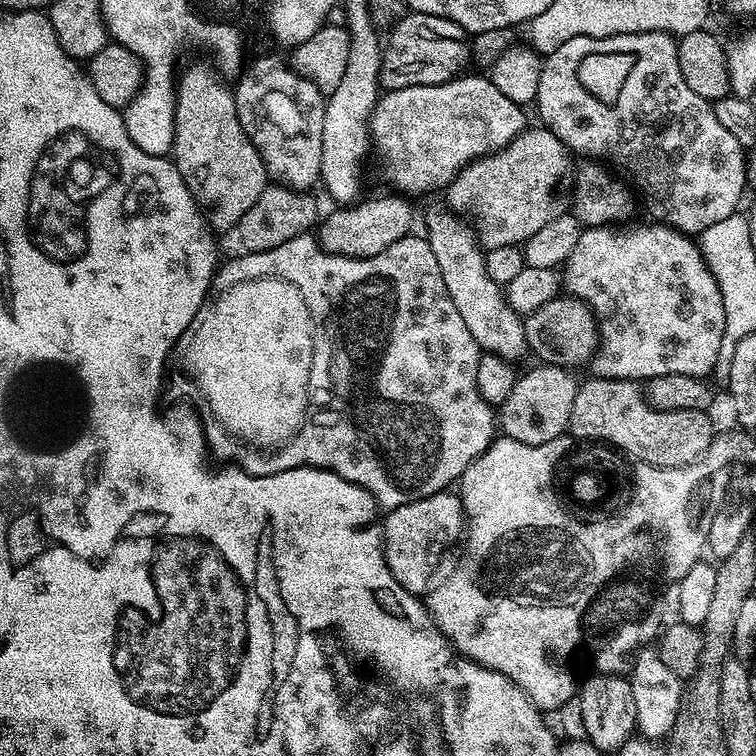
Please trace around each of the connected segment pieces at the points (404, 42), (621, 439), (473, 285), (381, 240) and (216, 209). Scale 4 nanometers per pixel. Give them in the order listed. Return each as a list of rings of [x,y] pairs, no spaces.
[[[412,12],[404,14],[391,25],[383,53],[388,55],[388,64],[381,62],[381,68],[388,68],[388,76],[380,76],[380,80],[388,80],[388,90],[405,88],[411,84],[445,84],[453,79],[461,70],[470,64],[470,36],[460,36],[460,48],[456,48],[456,64],[452,64],[452,52],[448,52],[448,32],[456,32],[458,25],[446,18],[437,16],[435,20],[424,20],[426,14]]]
[[[601,379],[594,383],[592,389],[577,387],[576,397],[570,406],[570,422],[568,432],[580,442],[603,442],[613,448],[633,450],[635,459],[650,462],[654,468],[684,468],[688,464],[696,464],[712,444],[714,430],[712,420],[707,411],[698,409],[656,409],[648,404],[639,383],[631,380]]]
[[[444,206],[430,209],[424,216],[424,224],[428,227],[426,239],[430,250],[434,250],[434,258],[438,258],[442,282],[476,343],[485,353],[501,356],[509,362],[527,357],[529,350],[522,316],[509,306],[505,289],[489,274],[486,252],[473,225],[463,215]]]
[[[400,194],[380,196],[377,200],[364,200],[351,206],[340,206],[318,224],[318,239],[324,251],[333,252],[336,256],[373,256],[382,254],[404,236],[413,231],[411,199]]]
[[[192,64],[179,73],[170,156],[197,205],[206,213],[207,223],[217,233],[231,233],[242,214],[269,187],[270,177],[236,113],[233,89],[224,85],[225,77],[209,64]]]

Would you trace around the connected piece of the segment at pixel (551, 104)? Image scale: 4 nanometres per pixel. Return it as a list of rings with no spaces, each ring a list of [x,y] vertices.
[[[635,32],[630,37],[629,48],[620,48],[617,52],[600,52],[596,57],[584,56],[580,60],[580,65],[576,68],[576,80],[580,84],[572,84],[567,88],[564,84],[556,84],[556,79],[560,76],[560,68],[556,65],[557,57],[552,54],[545,55],[540,65],[540,85],[538,86],[538,105],[540,112],[544,115],[543,127],[551,128],[565,148],[573,153],[585,152],[588,158],[604,158],[609,156],[620,168],[629,168],[632,171],[632,180],[640,187],[640,192],[644,195],[644,200],[648,203],[648,212],[653,221],[669,224],[671,228],[676,228],[679,232],[689,234],[699,234],[705,232],[714,222],[722,222],[722,218],[730,218],[739,208],[740,199],[744,196],[746,189],[746,152],[738,142],[734,134],[730,134],[722,126],[721,122],[715,118],[715,110],[709,101],[703,100],[690,86],[686,86],[686,78],[682,78],[682,70],[678,66],[678,54],[676,53],[677,41],[671,32]]]

